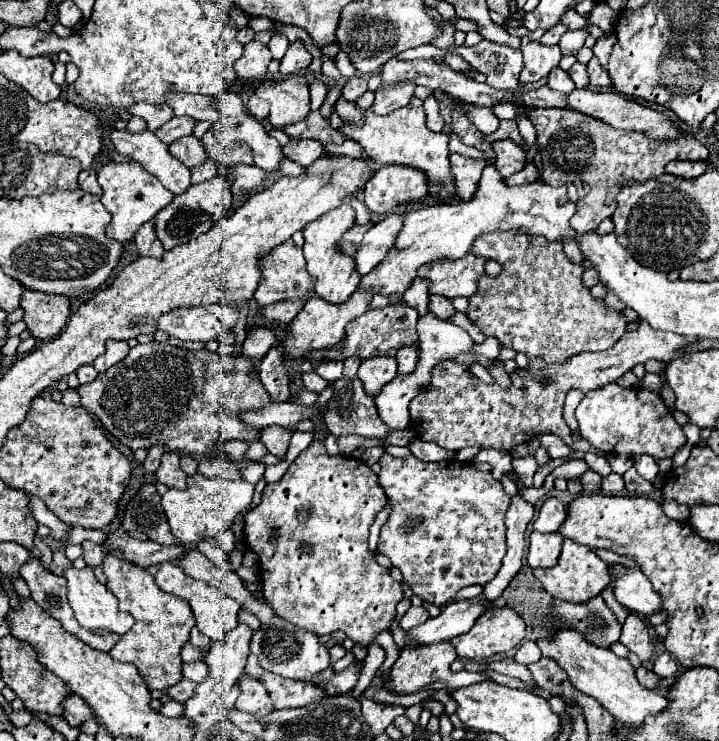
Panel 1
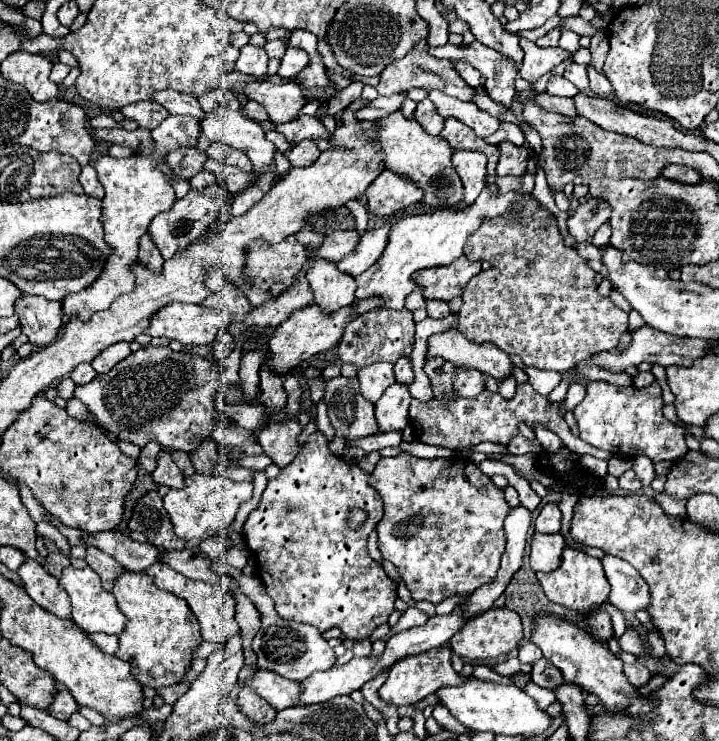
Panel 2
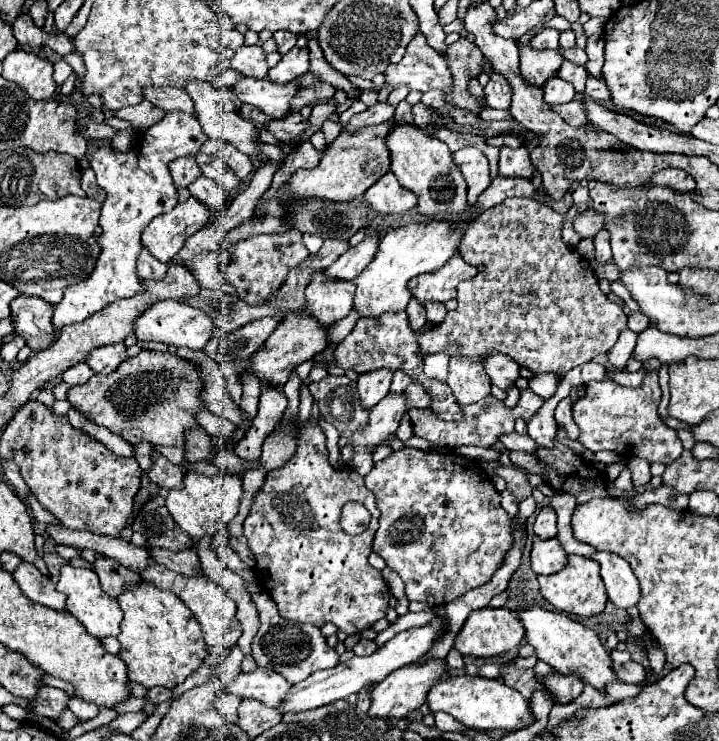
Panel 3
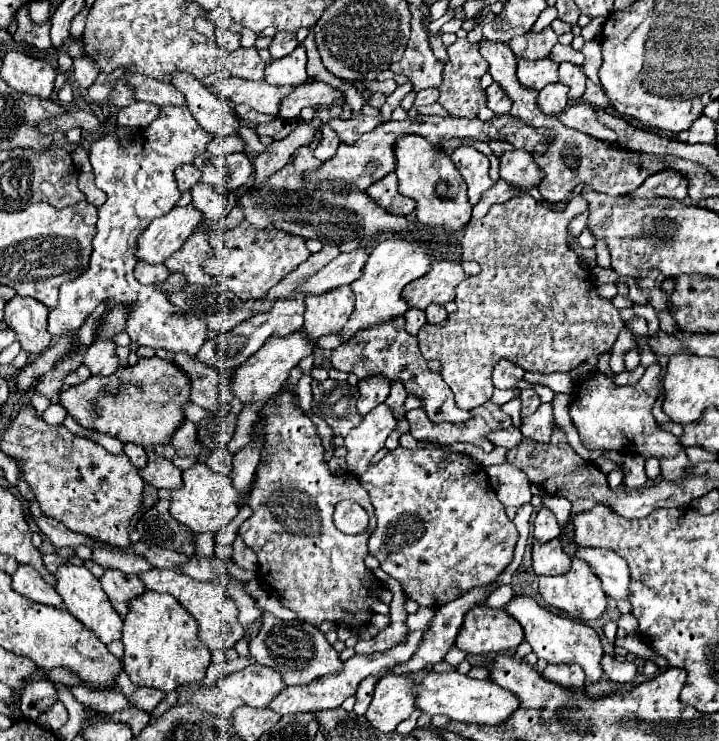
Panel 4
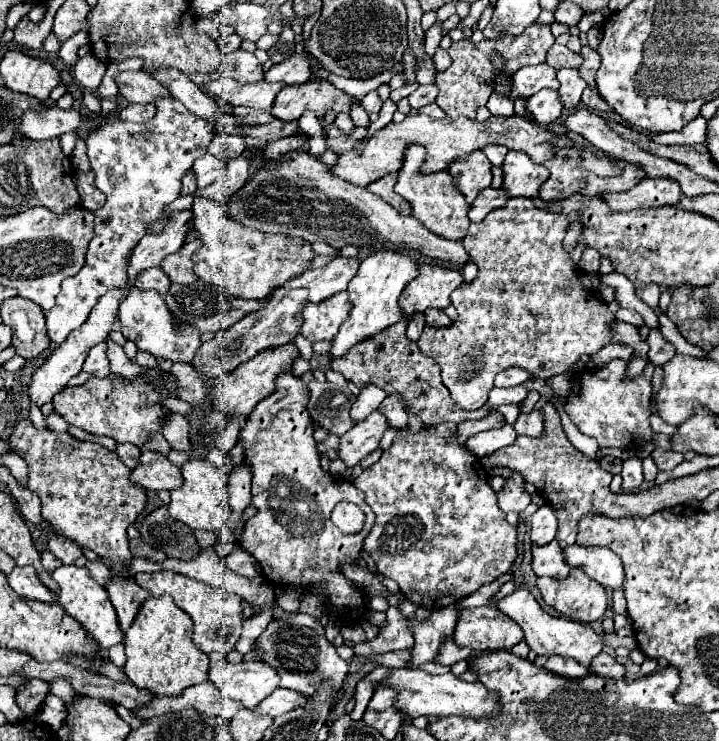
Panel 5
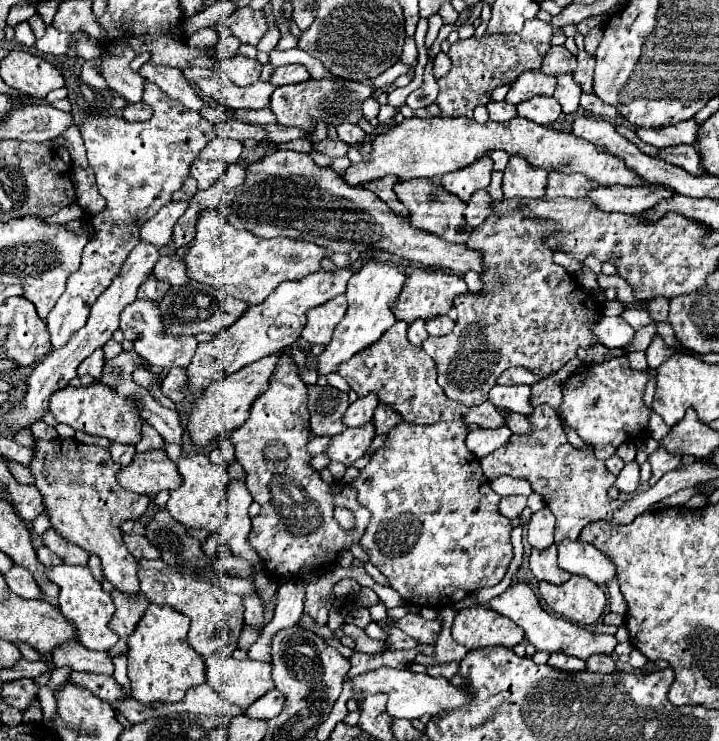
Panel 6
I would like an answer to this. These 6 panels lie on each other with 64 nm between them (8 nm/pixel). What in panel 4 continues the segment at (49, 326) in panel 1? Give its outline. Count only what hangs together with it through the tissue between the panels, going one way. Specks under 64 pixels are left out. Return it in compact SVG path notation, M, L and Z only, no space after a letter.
M14 296L6 306L4 320L16 332L22 350L26 350L30 356L42 354L52 342L46 324L48 312L50 310L44 304L26 296Z

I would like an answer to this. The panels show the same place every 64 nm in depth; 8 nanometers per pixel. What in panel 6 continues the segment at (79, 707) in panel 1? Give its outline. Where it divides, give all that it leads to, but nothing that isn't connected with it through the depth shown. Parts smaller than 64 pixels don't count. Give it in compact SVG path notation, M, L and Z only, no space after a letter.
M22 678L22 680L14 680L12 684L6 684L2 688L2 694L10 706L18 710L26 710L38 696L38 686L30 678Z

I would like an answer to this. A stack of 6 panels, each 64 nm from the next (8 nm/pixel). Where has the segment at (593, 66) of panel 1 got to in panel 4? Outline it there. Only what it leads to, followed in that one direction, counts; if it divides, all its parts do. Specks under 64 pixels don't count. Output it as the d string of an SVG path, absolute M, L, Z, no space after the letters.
M592 80L586 82L586 92L582 96L582 102L592 104L594 108L608 108L610 106L610 100L604 94L604 88L600 84L594 84Z

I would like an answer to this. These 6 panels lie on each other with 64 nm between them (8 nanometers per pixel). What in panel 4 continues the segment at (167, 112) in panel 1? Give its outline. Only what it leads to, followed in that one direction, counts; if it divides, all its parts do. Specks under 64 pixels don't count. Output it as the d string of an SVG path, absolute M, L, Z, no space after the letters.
M136 102L132 106L126 106L118 112L118 124L130 126L130 128L146 128L160 116L160 108L152 106L148 102Z

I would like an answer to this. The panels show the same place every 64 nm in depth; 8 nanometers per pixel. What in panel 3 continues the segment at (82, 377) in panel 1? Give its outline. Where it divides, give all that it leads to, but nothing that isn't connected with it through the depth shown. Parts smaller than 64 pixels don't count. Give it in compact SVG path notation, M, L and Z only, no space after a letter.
M80 362L80 364L72 366L72 368L68 368L68 372L62 374L62 380L66 384L70 384L70 386L78 386L78 384L86 384L92 376L94 376L92 368L86 362Z

